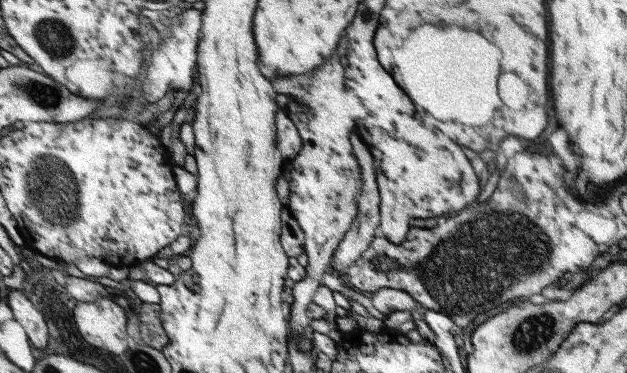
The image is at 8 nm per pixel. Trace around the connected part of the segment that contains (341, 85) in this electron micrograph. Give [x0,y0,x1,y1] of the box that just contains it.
[261,50,367,335]

